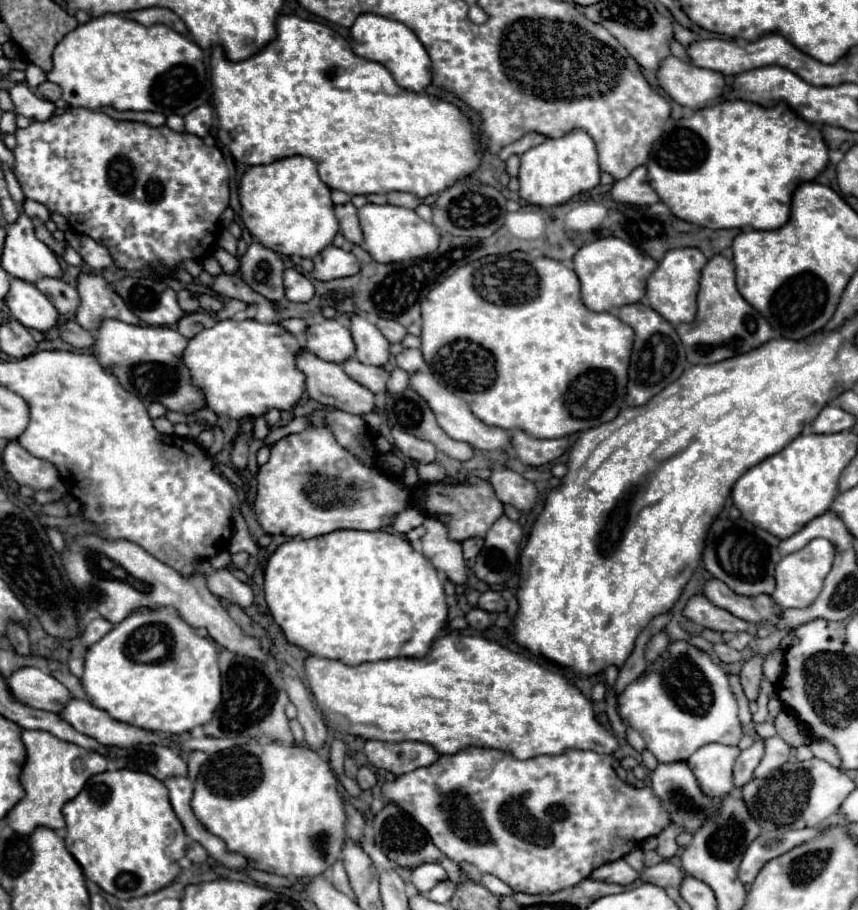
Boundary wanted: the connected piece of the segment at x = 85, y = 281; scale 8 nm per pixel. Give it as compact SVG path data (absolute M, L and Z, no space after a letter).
M81 272L77 276L77 292L81 302L75 312L75 320L85 330L97 330L99 324L107 318L115 318L127 324L139 324L139 318L135 318L123 298L119 298L119 294L101 274Z

